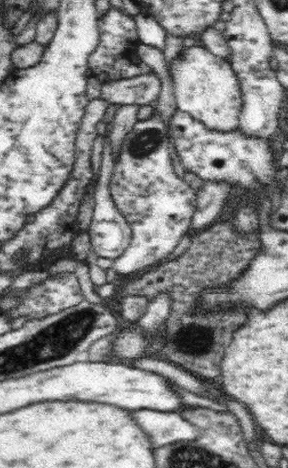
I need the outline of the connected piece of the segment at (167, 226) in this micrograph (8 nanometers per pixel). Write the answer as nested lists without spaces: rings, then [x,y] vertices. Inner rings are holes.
[[[158,112],[144,121],[138,121],[127,133],[124,145],[119,149],[119,156],[115,161],[113,172],[109,181],[109,190],[114,200],[116,209],[124,216],[131,227],[131,240],[124,253],[113,259],[113,267],[121,274],[129,274],[133,271],[144,269],[155,264],[170,253],[180,243],[180,239],[189,231],[189,225],[196,207],[195,191],[189,184],[174,172],[172,160],[168,153],[169,138],[168,129],[161,120]]]

